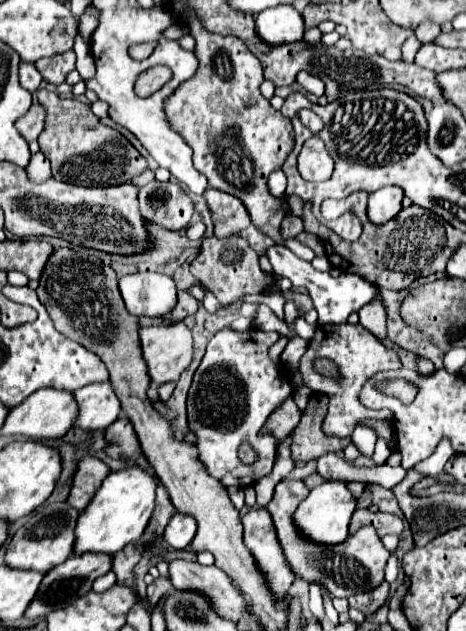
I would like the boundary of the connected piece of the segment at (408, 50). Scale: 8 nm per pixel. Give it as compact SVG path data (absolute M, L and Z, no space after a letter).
M409 36L409 38L401 44L401 52L403 52L401 58L403 58L405 62L413 62L417 50L419 50L419 42L417 42L417 38L415 38L415 36Z

